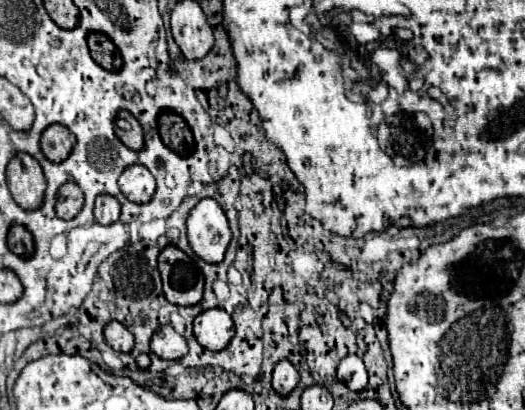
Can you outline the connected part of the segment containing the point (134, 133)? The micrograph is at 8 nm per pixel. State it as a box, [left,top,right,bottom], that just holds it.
[115,112,145,152]

